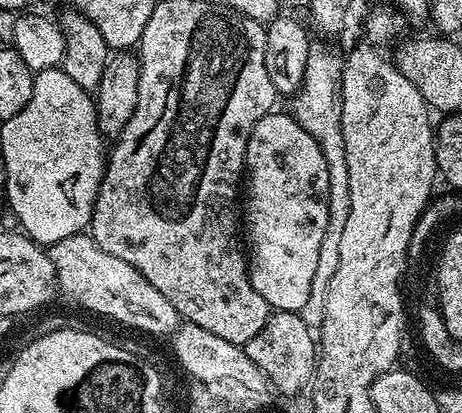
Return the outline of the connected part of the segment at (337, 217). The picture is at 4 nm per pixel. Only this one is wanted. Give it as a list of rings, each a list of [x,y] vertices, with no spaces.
[[[318,46],[312,49],[305,65],[304,80],[300,90],[291,96],[293,119],[318,141],[322,153],[326,157],[326,165],[330,173],[330,197],[328,198],[328,220],[326,233],[322,237],[322,245],[318,249],[318,265],[314,269],[314,281],[310,285],[310,298],[298,312],[304,319],[316,319],[320,322],[326,313],[326,289],[330,285],[330,277],[334,277],[334,269],[338,269],[338,249],[342,242],[342,232],[346,226],[346,217],[350,217],[350,177],[346,169],[346,153],[340,128],[340,78],[344,72],[342,59],[332,51]]]

